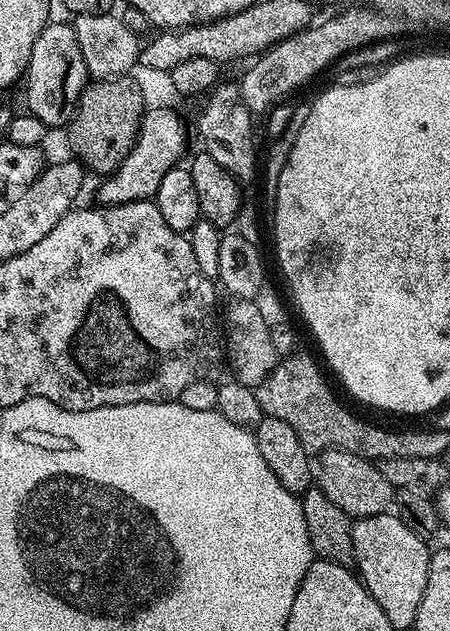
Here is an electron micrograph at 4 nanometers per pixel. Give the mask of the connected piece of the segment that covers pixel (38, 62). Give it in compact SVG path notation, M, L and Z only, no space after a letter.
M49 21L34 40L34 52L30 52L26 83L28 82L27 113L38 116L49 128L67 127L76 112L80 93L90 81L86 60L82 60L82 48L78 48L78 36L67 21Z

